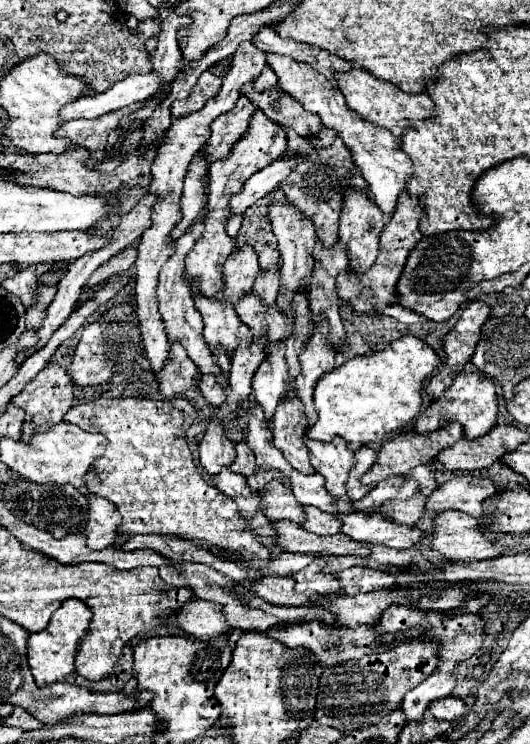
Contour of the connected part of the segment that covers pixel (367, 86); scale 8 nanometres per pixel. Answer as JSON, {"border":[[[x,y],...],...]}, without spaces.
{"border":[[[352,68],[346,74],[338,74],[336,78],[338,78],[338,88],[344,94],[348,108],[358,112],[360,116],[364,116],[364,120],[368,120],[370,124],[376,124],[380,128],[390,130],[396,138],[404,136],[406,128],[410,128],[414,122],[434,120],[434,116],[436,116],[434,102],[426,92],[422,92],[422,94],[406,94],[398,86],[394,86],[394,84],[390,84],[386,80],[378,80],[370,72],[358,70],[358,68]]]}

